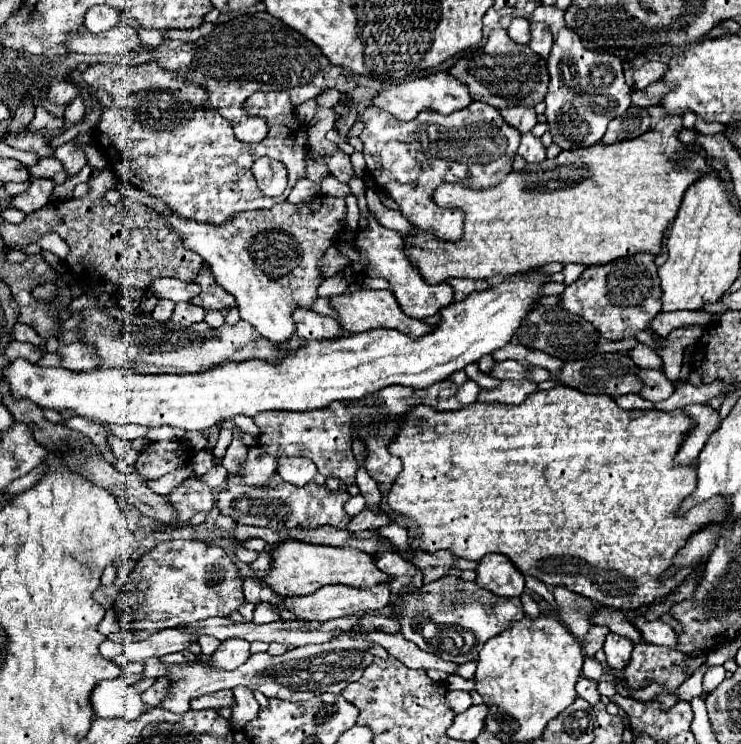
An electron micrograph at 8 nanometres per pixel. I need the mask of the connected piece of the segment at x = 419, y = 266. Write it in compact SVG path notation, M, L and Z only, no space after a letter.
M666 116L652 130L634 140L562 150L554 160L526 164L520 172L512 170L506 180L490 188L474 190L460 184L442 184L432 200L440 208L458 208L464 212L462 238L456 242L438 240L432 232L414 228L414 236L404 236L404 254L428 284L446 282L448 278L484 280L496 274L512 276L550 262L596 266L636 252L660 254L664 232L674 220L684 192L694 180L712 172L708 158L702 158L696 152L686 152L686 146L678 142L676 134L680 130L682 118Z

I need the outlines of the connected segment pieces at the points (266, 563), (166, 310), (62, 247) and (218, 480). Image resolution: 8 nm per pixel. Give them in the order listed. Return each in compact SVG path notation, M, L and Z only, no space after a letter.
M264 550L252 564L250 564L250 568L252 568L252 572L256 572L256 574L260 574L260 572L266 572L268 568L270 568L270 564L272 564L272 558L270 558L270 550Z
M160 300L158 306L154 308L152 316L154 316L154 320L170 320L172 310L174 310L174 302L170 302L170 300Z
M46 234L46 236L42 236L40 240L38 240L38 244L42 246L42 250L50 250L50 252L54 252L60 260L64 260L66 256L68 256L68 246L64 244L64 240L58 236L58 234Z
M220 464L220 466L214 466L206 476L202 476L202 480L204 480L210 488L220 486L226 478L228 478L228 470L226 470L222 464Z

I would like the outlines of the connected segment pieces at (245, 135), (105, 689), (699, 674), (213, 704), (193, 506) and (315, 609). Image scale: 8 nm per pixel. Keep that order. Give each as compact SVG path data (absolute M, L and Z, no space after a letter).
M266 10L240 14L226 24L218 24L210 34L196 42L164 40L162 46L150 52L154 62L162 68L182 72L184 78L206 88L210 94L208 110L220 112L232 125L236 138L249 144L260 143L269 131L264 118L249 116L243 111L246 98L254 92L286 90L294 104L294 88L310 88L306 98L316 98L326 88L334 88L338 92L350 92L356 88L352 78L340 76L340 68L334 66L318 46L270 16Z
M120 678L100 682L94 688L90 702L94 708L94 716L102 718L136 720L146 710L146 704L142 702L142 692L126 686Z
M705 665L700 666L687 680L684 681L682 686L678 688L678 696L681 700L691 702L694 697L702 696L702 679L707 671Z
M218 690L218 692L212 692L210 696L198 696L194 700L190 700L190 708L192 710L204 710L204 708L232 708L234 704L234 698L232 698L232 690Z
M188 478L176 486L166 500L178 512L178 526L186 526L196 512L208 512L214 506L212 490L200 478Z
M330 584L326 588L320 588L318 592L310 596L300 596L300 598L286 598L284 606L298 614L300 620L306 622L326 622L330 618L340 618L340 616L350 616L356 612L370 612L370 610L382 610L390 604L390 588L388 584L378 584L378 588L342 588L342 584Z

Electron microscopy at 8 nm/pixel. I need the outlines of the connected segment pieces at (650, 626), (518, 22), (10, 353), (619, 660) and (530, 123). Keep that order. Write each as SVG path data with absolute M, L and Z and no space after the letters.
M638 614L630 620L638 628L638 632L642 632L644 642L676 648L676 632L664 620L646 620L642 614Z
M514 18L506 32L518 44L528 44L530 42L530 24L528 24L526 18Z
M10 342L6 346L6 352L4 354L6 354L6 358L10 362L16 360L16 358L24 358L28 362L38 362L42 358L44 350L38 348L38 346L34 346L34 344L30 344L30 342Z
M610 632L606 636L606 642L604 642L604 652L606 652L608 666L612 666L616 670L622 670L630 662L632 648L634 648L634 644L630 644L630 640Z
M514 106L514 108L502 108L500 110L502 118L506 120L506 124L514 126L516 130L530 132L536 126L536 112L530 106Z

